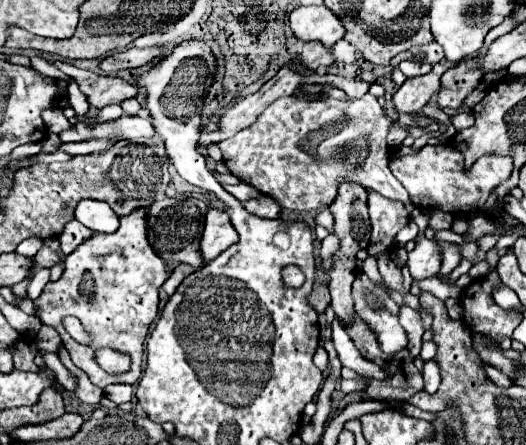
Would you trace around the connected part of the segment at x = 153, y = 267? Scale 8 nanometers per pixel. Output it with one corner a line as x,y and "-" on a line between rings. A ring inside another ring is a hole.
138,207
132,213
122,215
120,227
112,235
100,235
98,231
92,233
70,255
66,255
64,275
58,281
50,281
36,299
36,305
40,307
40,321
54,327
62,335
72,361
90,375
92,383
102,389
112,383
133,385
141,377
145,341
150,323
158,313
158,289
168,279
166,261
148,241
148,211
150,207
-
66,315
78,317
86,331
90,331
92,339
88,345
80,345
64,333
62,319
-
98,321
102,321
102,325
96,325
-
100,347
114,347
128,355
130,369
112,375
104,371
96,363
96,351

